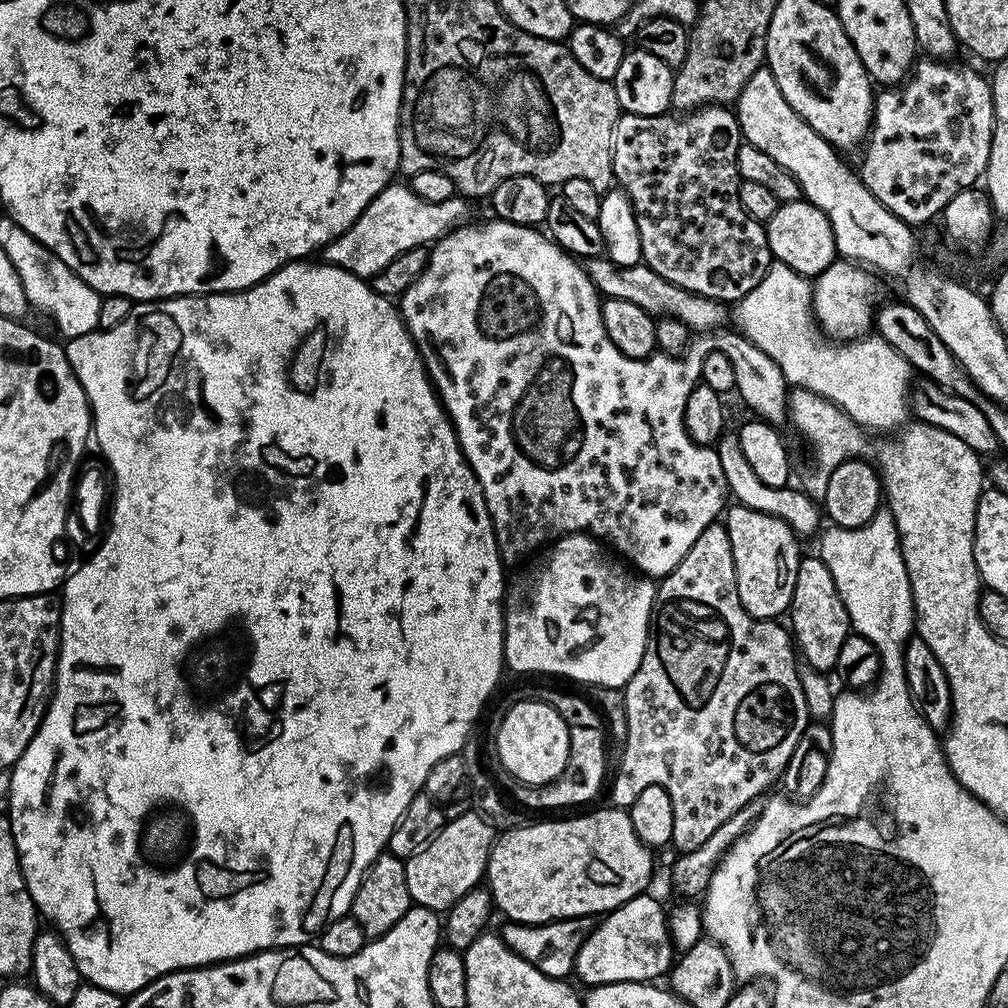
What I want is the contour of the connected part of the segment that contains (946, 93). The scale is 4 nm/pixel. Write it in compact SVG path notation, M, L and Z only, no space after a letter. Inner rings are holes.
M917 59L902 86L875 93L872 126L858 167L866 190L890 214L913 226L937 219L944 207L959 192L973 187L988 168L996 121L989 77L948 63L952 62Z

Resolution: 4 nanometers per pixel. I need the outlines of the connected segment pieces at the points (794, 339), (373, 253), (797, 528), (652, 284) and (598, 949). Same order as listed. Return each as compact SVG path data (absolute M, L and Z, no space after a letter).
M779 262L772 263L768 273L746 294L734 304L734 324L748 341L758 346L782 370L784 379L789 385L797 388L808 388L827 400L833 400L855 424L865 430L877 428L880 432L899 429L910 416L910 389L913 387L913 368L906 358L885 342L879 334L865 334L858 340L833 342L818 331L818 325L812 314L813 281L806 276L799 276L790 266Z
M393 182L370 201L366 210L362 210L362 214L337 240L324 245L323 259L355 276L374 277L378 270L394 262L398 254L431 245L447 232L459 228L469 219L468 204L469 201L464 198L426 202L426 198L418 198L407 183Z
M725 431L724 435L716 441L714 451L716 451L716 460L720 463L720 472L724 475L724 480L728 483L728 488L732 491L733 501L736 504L746 506L750 510L762 510L762 514L770 514L774 518L786 522L800 538L812 535L815 537L821 531L821 505L817 501L815 504L812 501L815 499L807 491L799 492L795 486L787 488L766 486L766 482L762 482L762 478L758 478L758 474L754 474L754 470L750 470L750 462L746 462L746 457L742 454L740 437L735 431Z
M607 255L589 256L583 261L584 273L590 278L596 291L604 298L622 298L626 302L634 302L634 306L642 306L654 318L669 316L680 320L693 333L703 334L723 329L729 323L730 308L727 303L694 294L690 290L682 290L682 286L674 286L674 282L666 282L662 274L650 270L643 262L634 266L618 266Z
M652 894L635 896L630 898L622 906L613 908L611 912L603 917L604 920L595 925L592 931L582 942L582 946L576 955L576 967L574 969L575 979L580 979L584 986L594 984L613 984L614 982L630 982L631 980L642 980L645 982L655 981L669 971L674 963L674 947L668 928L668 916L666 908L652 897Z

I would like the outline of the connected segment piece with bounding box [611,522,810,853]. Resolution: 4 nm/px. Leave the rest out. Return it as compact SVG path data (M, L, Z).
M715 522L706 526L702 534L698 534L698 542L690 546L686 558L678 562L678 566L668 576L659 581L656 589L656 600L652 603L652 619L648 626L648 641L646 650L642 654L642 662L638 670L628 679L622 689L624 695L624 724L628 727L628 741L624 744L624 757L620 760L620 773L612 784L611 803L617 808L629 809L634 798L646 790L646 786L662 786L670 794L670 802L674 806L674 834L672 844L677 853L698 850L722 822L726 822L742 806L751 800L760 800L763 792L772 783L779 781L784 774L790 756L798 740L802 738L803 731L809 726L810 717L803 697L802 686L799 685L799 676L796 673L798 656L794 651L794 640L789 629L780 625L776 620L759 620L754 618L742 606L738 598L738 582L734 570L734 554L730 546L730 534L723 523Z

